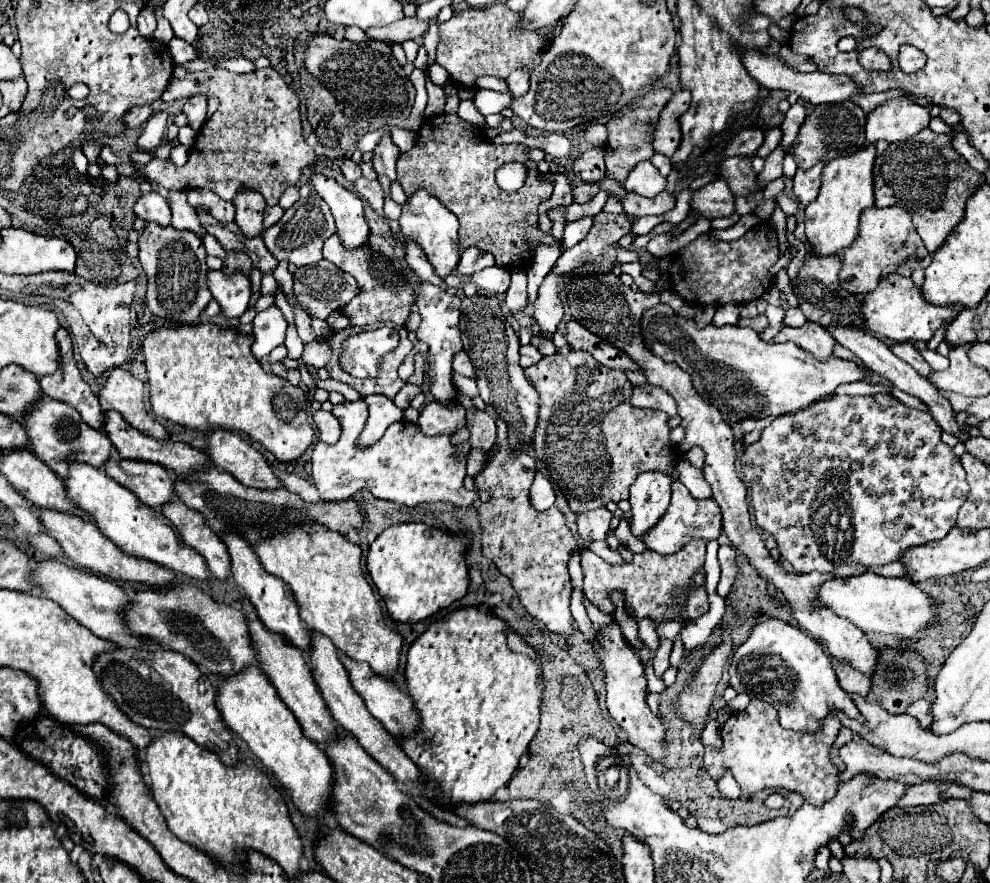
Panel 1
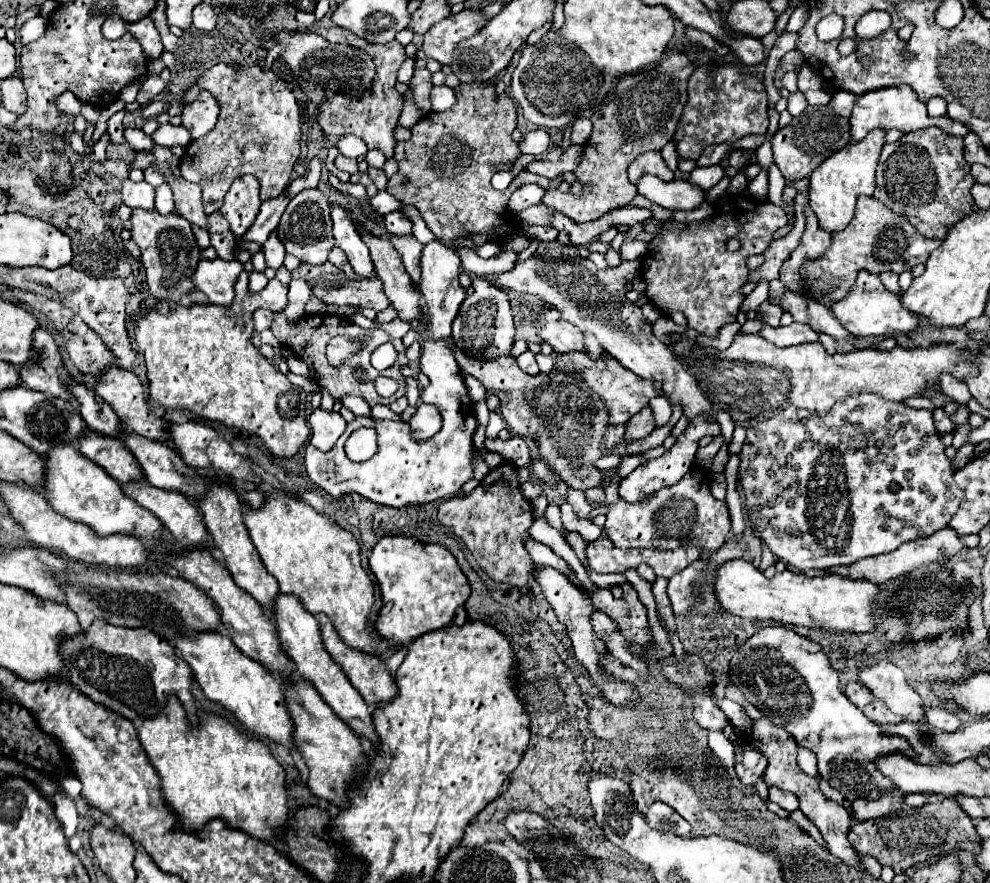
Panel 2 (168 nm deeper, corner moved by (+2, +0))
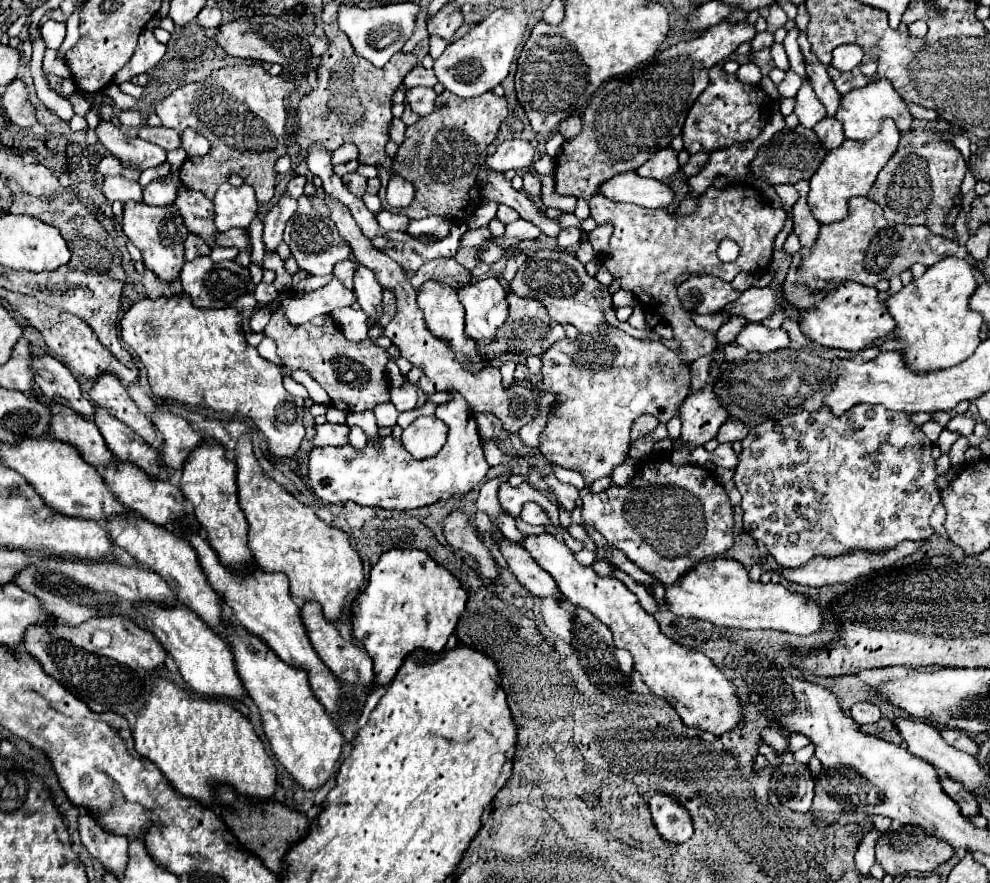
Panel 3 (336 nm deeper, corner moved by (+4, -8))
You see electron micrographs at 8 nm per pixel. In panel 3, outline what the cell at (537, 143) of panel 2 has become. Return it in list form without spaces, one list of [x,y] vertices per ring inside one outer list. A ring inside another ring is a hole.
[[[507,139],[503,141],[495,155],[487,157],[487,167],[495,171],[509,171],[509,169],[529,169],[533,165],[535,149],[529,141],[523,139]]]

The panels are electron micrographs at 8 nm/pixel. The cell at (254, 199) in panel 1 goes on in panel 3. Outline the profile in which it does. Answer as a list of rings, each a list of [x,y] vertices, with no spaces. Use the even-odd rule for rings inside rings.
[[[223,183],[213,197],[213,205],[217,231],[229,231],[233,227],[247,229],[257,215],[255,191],[245,183],[239,189]]]

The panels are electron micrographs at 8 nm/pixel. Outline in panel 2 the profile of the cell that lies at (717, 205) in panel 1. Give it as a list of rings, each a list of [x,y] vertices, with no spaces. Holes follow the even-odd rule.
[[[643,175],[637,183],[637,189],[643,197],[665,209],[697,209],[701,203],[707,201],[705,191],[685,179],[663,183],[659,177]]]

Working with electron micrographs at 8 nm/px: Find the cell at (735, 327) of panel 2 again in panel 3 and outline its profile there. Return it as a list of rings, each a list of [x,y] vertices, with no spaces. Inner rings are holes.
[[[611,329],[611,335],[579,335],[577,341],[569,337],[553,343],[541,355],[541,387],[539,391],[551,391],[557,395],[557,405],[549,415],[549,421],[539,437],[539,451],[547,461],[553,461],[565,469],[583,475],[585,485],[601,477],[609,477],[613,467],[625,461],[631,439],[631,423],[649,413],[661,423],[667,423],[673,415],[679,415],[679,403],[689,395],[689,365],[679,361],[679,355],[667,349],[661,341],[641,341],[623,333],[621,329]]]

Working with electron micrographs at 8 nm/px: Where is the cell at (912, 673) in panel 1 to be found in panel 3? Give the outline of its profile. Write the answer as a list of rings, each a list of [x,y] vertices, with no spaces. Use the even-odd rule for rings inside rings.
[[[879,719],[877,723],[873,723],[873,725],[863,725],[863,727],[859,727],[861,731],[865,731],[867,735],[875,735],[875,737],[879,737],[879,739],[885,739],[885,741],[893,741],[893,737],[897,735],[897,729],[895,729],[895,725],[889,721],[889,719]]]

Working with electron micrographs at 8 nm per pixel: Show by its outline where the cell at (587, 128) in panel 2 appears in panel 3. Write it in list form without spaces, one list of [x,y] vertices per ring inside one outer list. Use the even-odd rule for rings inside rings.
[[[567,117],[563,119],[563,123],[559,123],[559,133],[565,137],[565,139],[571,139],[575,135],[581,133],[581,119],[579,117]]]

